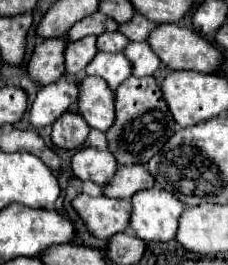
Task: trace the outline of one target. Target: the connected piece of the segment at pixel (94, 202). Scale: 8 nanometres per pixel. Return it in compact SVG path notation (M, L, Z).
M80 194L72 200L72 208L76 210L76 214L82 218L82 222L88 228L88 234L100 240L108 240L112 234L124 232L128 228L128 218L130 218L130 200L116 200L116 198L106 198L106 196L98 196L92 198L88 194Z

